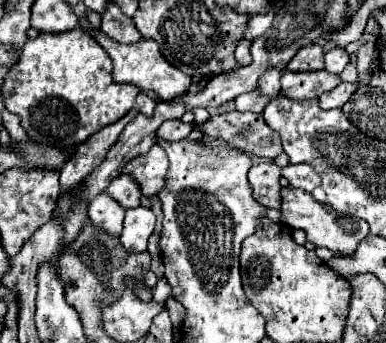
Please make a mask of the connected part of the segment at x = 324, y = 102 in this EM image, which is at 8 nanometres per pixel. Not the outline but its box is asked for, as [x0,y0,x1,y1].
[318,83,356,109]

